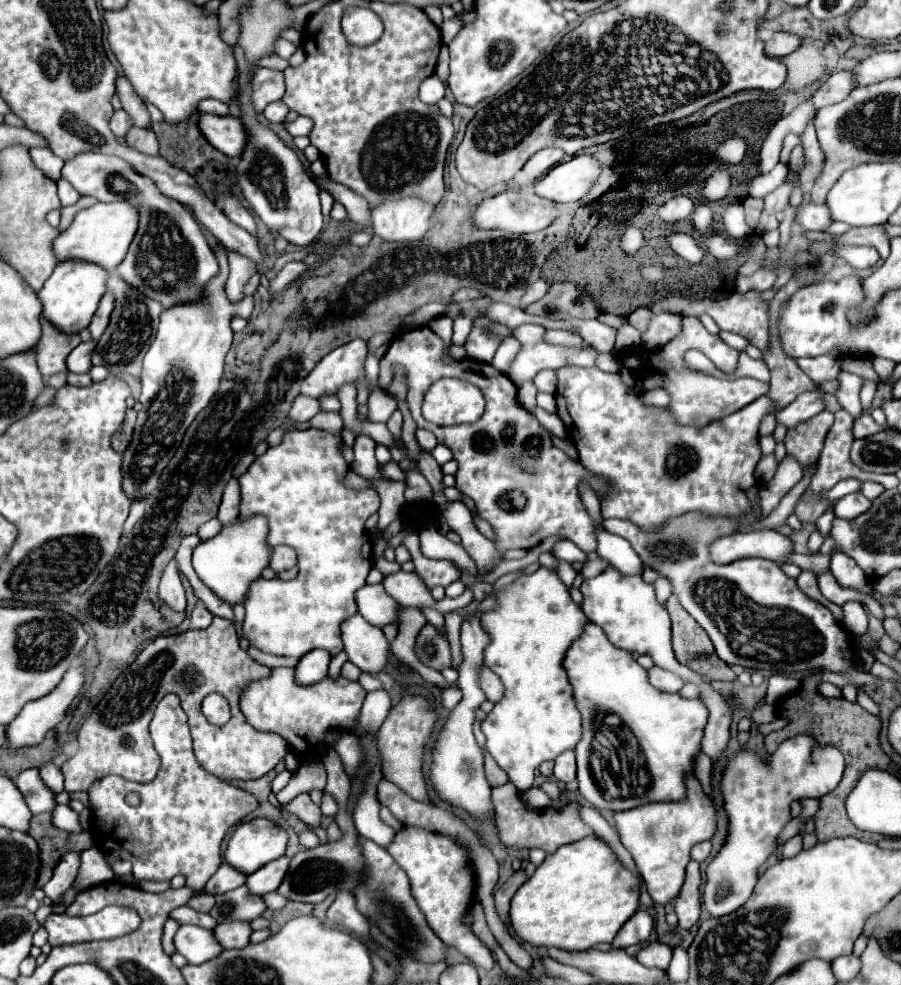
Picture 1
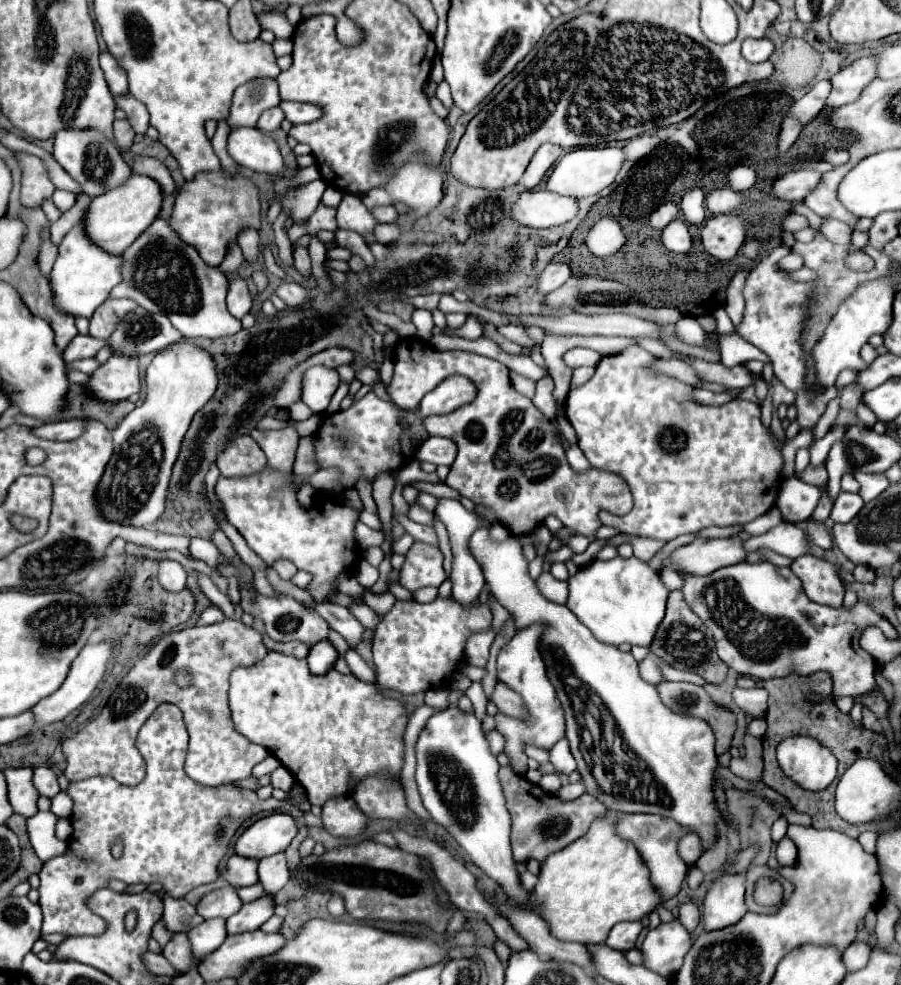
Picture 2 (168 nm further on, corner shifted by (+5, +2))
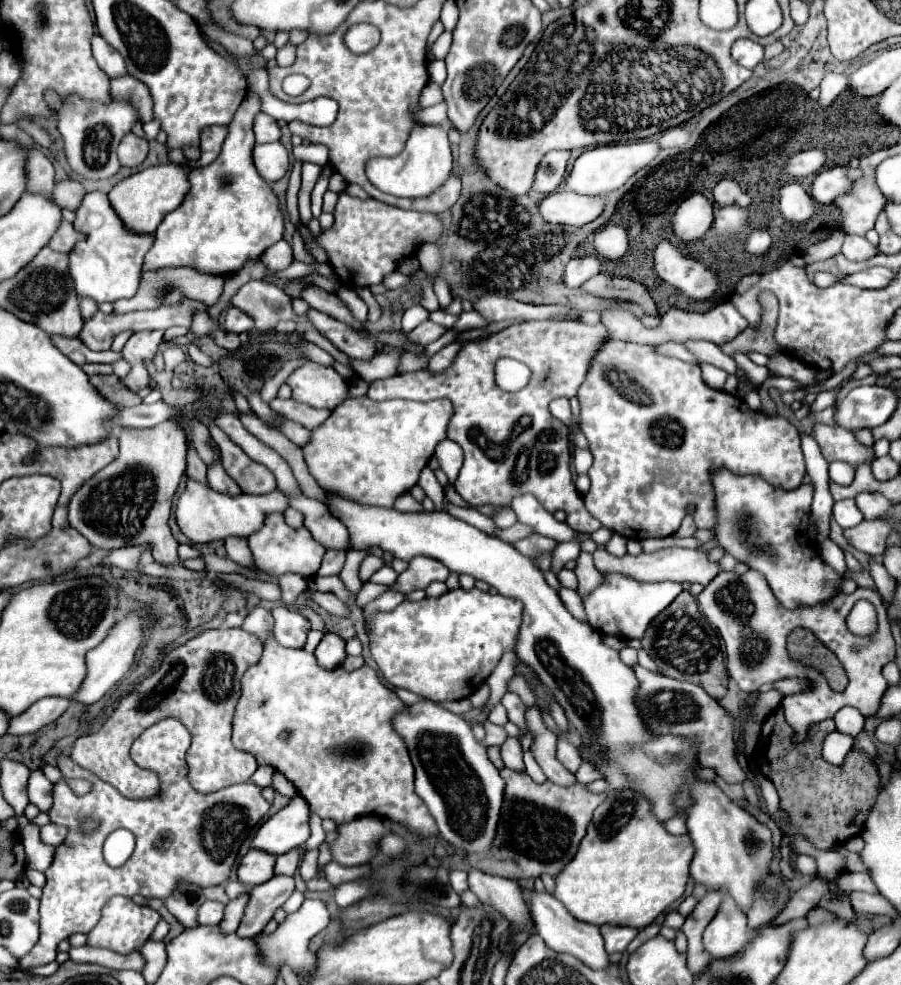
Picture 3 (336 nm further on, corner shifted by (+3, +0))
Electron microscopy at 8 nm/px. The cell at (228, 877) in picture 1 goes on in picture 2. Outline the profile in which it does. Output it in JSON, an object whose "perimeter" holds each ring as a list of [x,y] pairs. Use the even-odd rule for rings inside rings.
{"perimeter":[[[233,854],[225,868],[221,870],[221,876],[235,888],[241,888],[241,886],[251,886],[251,884],[257,884],[259,882],[259,876],[257,876],[257,860],[249,860],[249,858],[243,858],[243,856],[237,856]]]}

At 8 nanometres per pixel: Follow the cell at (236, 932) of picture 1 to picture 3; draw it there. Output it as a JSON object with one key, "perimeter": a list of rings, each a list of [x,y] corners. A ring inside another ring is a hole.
{"perimeter":[[[273,876],[269,882],[263,882],[249,892],[249,904],[245,908],[245,916],[237,928],[241,938],[257,936],[263,932],[273,914],[285,904],[285,900],[295,890],[291,876]]]}

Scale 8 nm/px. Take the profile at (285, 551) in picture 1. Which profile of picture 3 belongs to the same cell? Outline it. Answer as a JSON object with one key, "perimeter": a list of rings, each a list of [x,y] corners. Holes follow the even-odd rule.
{"perimeter":[[[291,572],[281,574],[281,576],[277,578],[277,584],[279,584],[281,592],[283,592],[281,600],[283,600],[283,604],[287,604],[287,606],[293,606],[295,600],[297,600],[297,596],[307,590],[307,580],[305,580],[303,576],[291,574]]]}

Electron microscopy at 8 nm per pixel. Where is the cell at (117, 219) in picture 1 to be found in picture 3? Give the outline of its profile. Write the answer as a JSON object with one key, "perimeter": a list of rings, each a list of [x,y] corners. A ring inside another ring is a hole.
{"perimeter":[[[167,164],[167,166],[153,166],[153,168],[145,168],[125,180],[121,180],[107,196],[109,202],[115,210],[117,216],[121,216],[119,220],[123,222],[123,226],[127,226],[127,230],[133,230],[137,234],[151,234],[157,230],[157,226],[161,224],[161,220],[181,204],[189,182],[187,182],[187,168],[185,166],[177,166],[177,164]]]}

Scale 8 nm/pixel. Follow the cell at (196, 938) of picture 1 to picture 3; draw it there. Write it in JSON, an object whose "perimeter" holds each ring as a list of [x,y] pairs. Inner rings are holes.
{"perimeter":[[[247,894],[243,898],[237,898],[237,900],[231,900],[227,906],[225,906],[225,916],[223,920],[219,922],[219,928],[223,934],[231,934],[237,930],[241,918],[243,918],[243,910],[247,906]]]}

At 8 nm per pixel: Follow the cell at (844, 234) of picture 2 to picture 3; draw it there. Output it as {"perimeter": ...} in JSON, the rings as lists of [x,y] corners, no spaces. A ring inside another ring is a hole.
{"perimeter":[[[845,236],[845,242],[843,242],[843,248],[841,252],[845,254],[845,258],[849,260],[855,260],[855,262],[861,262],[861,260],[867,260],[871,256],[877,254],[877,248],[873,244],[869,244],[863,236]]]}

